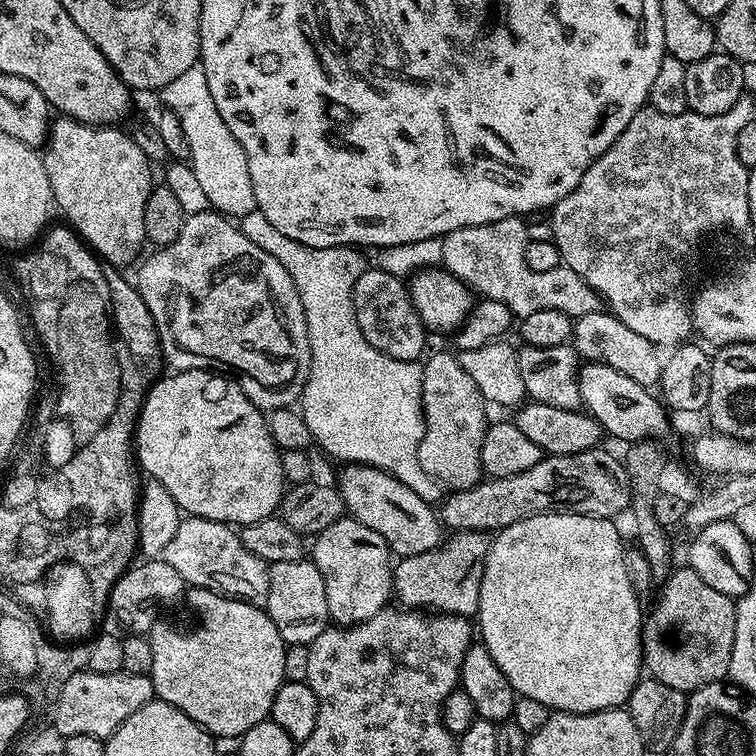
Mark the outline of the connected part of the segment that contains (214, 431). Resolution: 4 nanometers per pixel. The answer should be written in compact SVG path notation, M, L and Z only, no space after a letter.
M185 368L173 371L171 374L173 376L161 375L149 389L144 399L144 406L140 409L140 415L134 425L134 456L139 467L145 473L148 471L147 475L151 479L162 482L162 486L166 486L166 490L170 490L177 506L188 516L201 516L202 518L217 520L223 524L243 526L273 515L281 507L281 500L284 499L286 493L286 481L280 461L282 452L272 440L265 413L257 408L254 402L250 402L250 398L246 398L246 394L240 389L239 384L227 375L207 368Z

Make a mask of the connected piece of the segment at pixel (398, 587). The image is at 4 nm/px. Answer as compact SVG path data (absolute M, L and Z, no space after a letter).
M453 531L434 550L405 556L395 561L392 590L397 605L408 610L427 610L432 614L475 617L480 611L480 587L484 559L488 556L487 531Z

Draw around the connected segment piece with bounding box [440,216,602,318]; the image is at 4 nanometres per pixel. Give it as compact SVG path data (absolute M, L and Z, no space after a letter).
M519 216L502 218L498 222L466 226L442 237L440 264L467 284L477 297L502 302L512 311L513 317L523 318L538 310L562 310L573 318L582 314L601 311L600 295L594 291L574 270L558 267L539 272L528 265L528 242L530 233Z

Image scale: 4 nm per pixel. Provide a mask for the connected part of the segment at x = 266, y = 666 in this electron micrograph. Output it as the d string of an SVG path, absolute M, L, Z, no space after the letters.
M189 587L186 592L186 601L192 608L196 608L196 616L200 619L200 625L192 628L189 632L179 632L176 628L171 628L168 624L153 623L152 631L147 633L150 642L150 650L154 650L154 666L150 673L152 678L152 691L155 699L165 700L170 706L174 706L178 710L182 710L182 714L189 716L194 722L198 722L198 726L202 726L214 738L220 736L233 736L239 738L246 734L246 730L250 730L250 726L258 726L258 722L269 719L272 711L272 703L274 702L274 694L278 694L278 690L285 684L284 667L286 666L286 647L282 634L278 634L278 626L274 626L274 622L268 617L264 608L256 608L253 604L247 604L241 600L234 600L230 596L219 596L217 592L211 592L205 588Z

